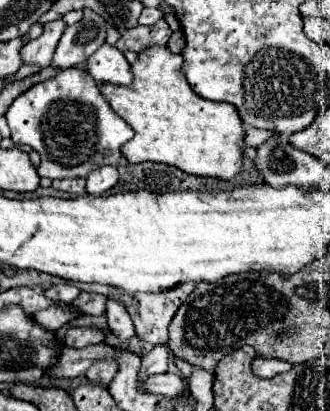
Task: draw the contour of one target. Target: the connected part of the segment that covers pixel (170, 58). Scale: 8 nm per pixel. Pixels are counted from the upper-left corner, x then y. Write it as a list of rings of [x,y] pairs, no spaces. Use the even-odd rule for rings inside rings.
[[[146,47],[138,53],[138,59],[132,63],[132,83],[128,87],[114,87],[112,83],[98,85],[102,95],[108,99],[112,111],[120,115],[132,129],[134,137],[122,145],[122,153],[130,163],[156,161],[174,165],[190,175],[204,177],[222,177],[234,179],[242,169],[242,145],[244,145],[244,125],[230,103],[216,103],[202,99],[192,91],[184,73],[182,73],[182,55],[172,53],[166,47]]]

